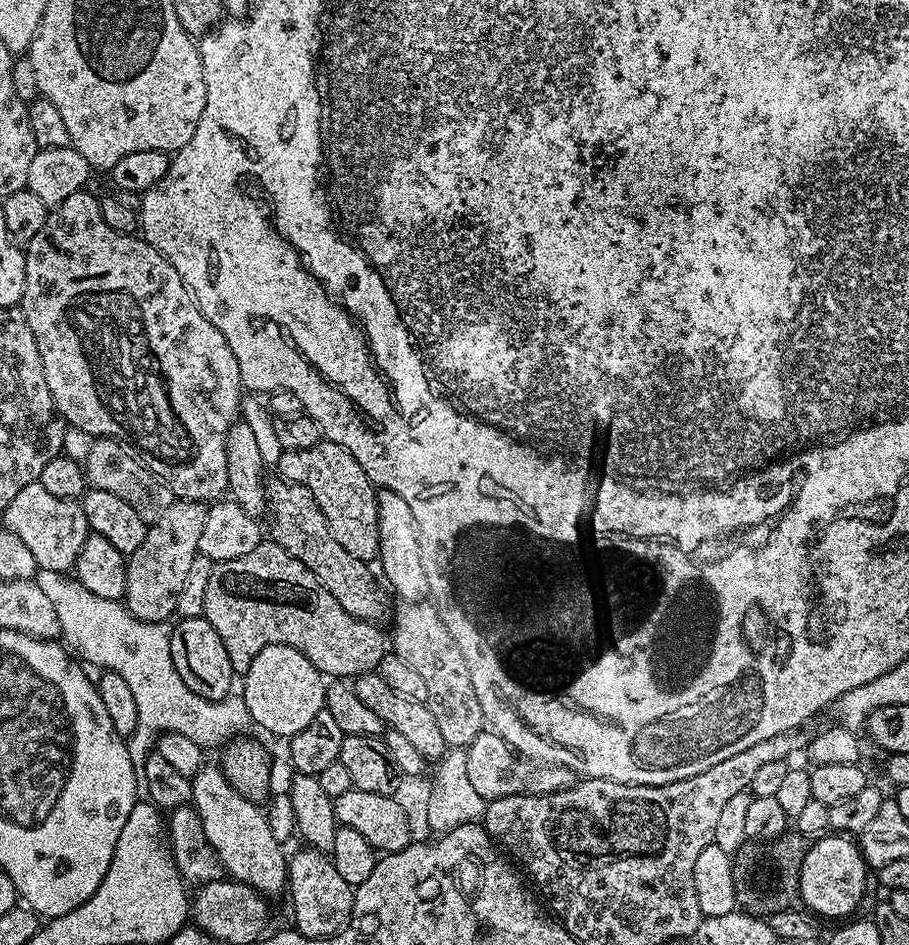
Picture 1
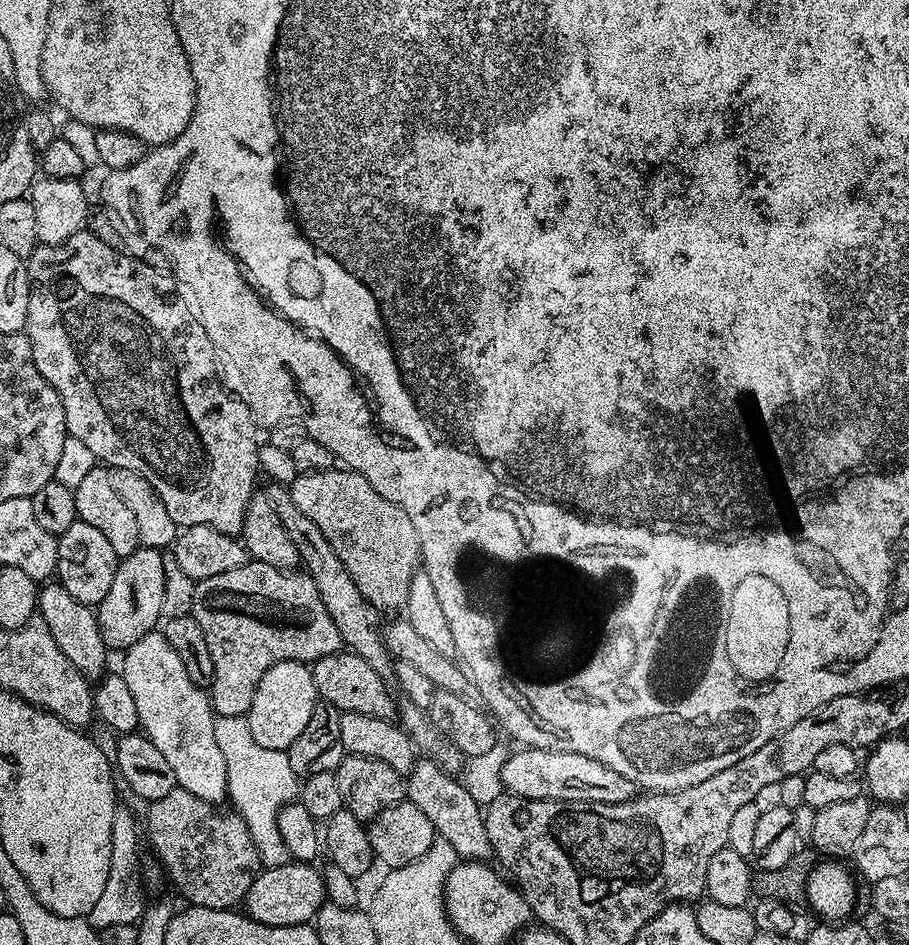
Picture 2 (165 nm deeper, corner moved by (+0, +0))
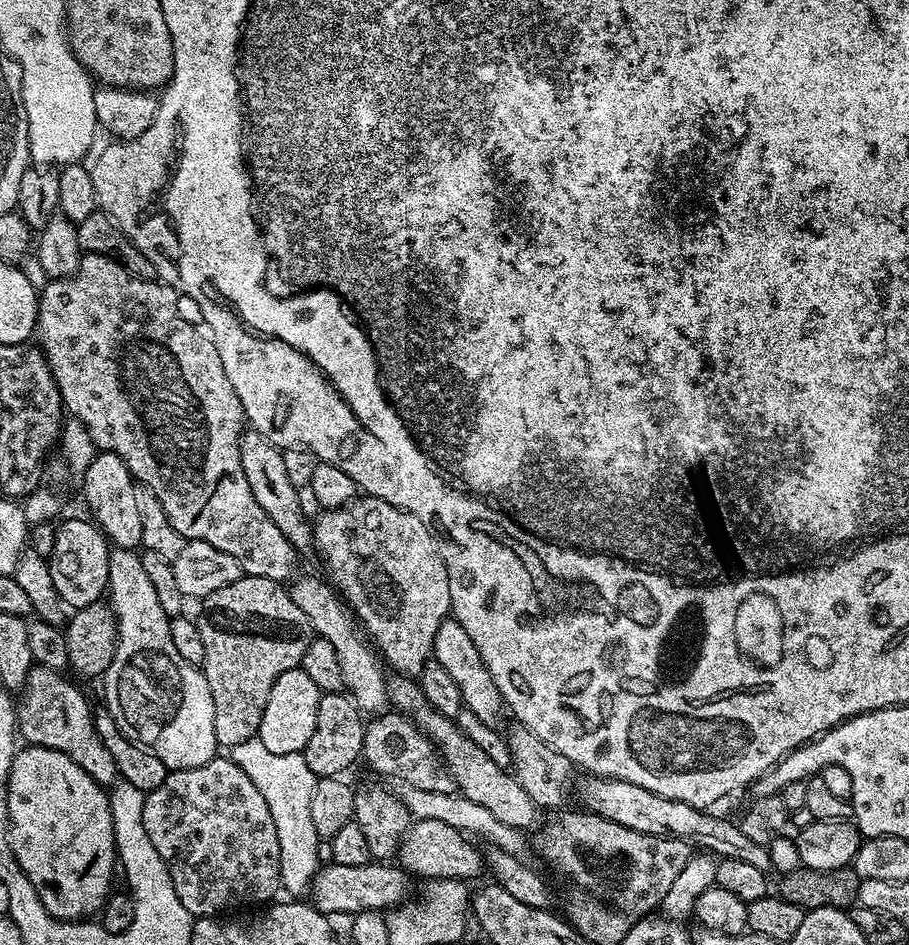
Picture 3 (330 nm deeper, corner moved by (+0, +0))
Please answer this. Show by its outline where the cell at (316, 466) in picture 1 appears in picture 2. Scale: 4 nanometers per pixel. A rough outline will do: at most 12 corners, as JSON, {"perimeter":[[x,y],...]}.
{"perimeter":[[343,466],[292,479],[362,598],[403,609],[414,522]]}

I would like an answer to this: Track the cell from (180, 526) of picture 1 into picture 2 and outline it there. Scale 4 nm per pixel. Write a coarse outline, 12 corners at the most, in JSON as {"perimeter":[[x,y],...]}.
{"perimeter":[[141,546],[117,563],[95,609],[109,649],[161,623],[165,553]]}

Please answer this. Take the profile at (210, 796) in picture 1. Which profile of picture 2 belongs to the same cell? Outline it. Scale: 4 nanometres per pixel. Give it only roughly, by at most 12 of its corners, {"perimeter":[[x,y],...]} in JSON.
{"perimeter":[[163,631],[123,653],[143,735],[179,787],[228,794],[209,693]]}

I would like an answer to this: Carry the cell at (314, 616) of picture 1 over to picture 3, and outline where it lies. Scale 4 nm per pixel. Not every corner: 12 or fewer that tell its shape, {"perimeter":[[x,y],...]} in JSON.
{"perimeter":[[279,580],[199,604],[217,745],[259,733],[314,633]]}

